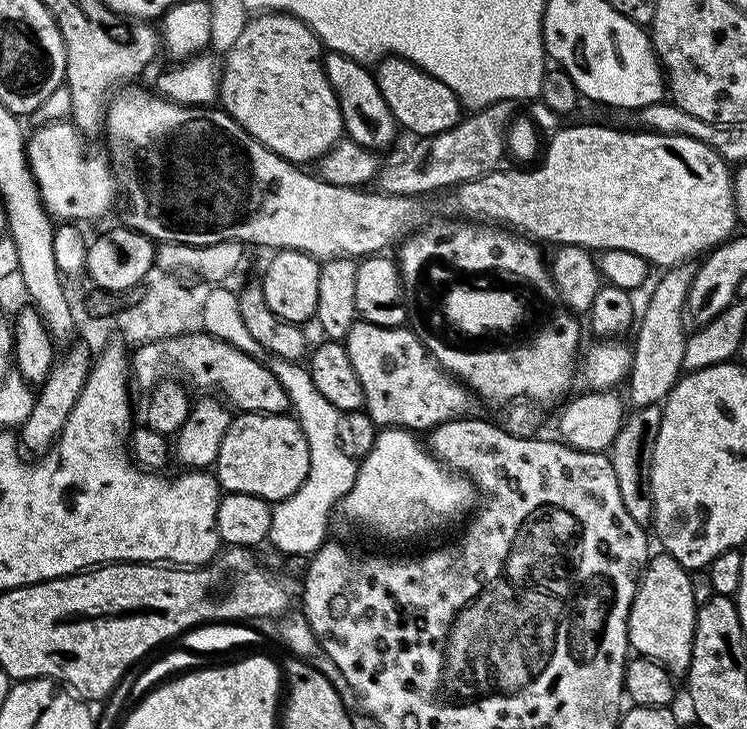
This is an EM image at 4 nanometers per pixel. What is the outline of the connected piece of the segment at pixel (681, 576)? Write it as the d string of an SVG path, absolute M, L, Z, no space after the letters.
M667 554L653 555L640 573L640 582L636 586L636 597L630 606L628 615L628 643L633 653L642 655L648 660L658 662L673 677L680 678L687 673L692 661L694 630L696 629L696 610L694 590L690 590L692 581L689 569L683 568L673 556Z

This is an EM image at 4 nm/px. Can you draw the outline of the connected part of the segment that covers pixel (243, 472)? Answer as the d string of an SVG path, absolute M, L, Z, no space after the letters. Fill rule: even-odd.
M246 412L237 415L222 438L214 475L224 492L254 494L269 502L285 500L302 482L310 470L310 450L291 415L270 416L266 412Z

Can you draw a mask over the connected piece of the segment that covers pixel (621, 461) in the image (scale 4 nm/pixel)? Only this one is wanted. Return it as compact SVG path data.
M651 404L645 408L629 411L624 417L622 430L618 430L618 438L614 438L610 449L610 459L614 466L614 474L618 478L618 494L622 494L622 506L626 506L630 518L641 526L652 519L652 487L648 471L652 469L654 442L658 438L658 430L662 426L663 407Z

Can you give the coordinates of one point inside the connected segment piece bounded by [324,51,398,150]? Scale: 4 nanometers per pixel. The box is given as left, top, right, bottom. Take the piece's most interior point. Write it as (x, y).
(367, 120)

